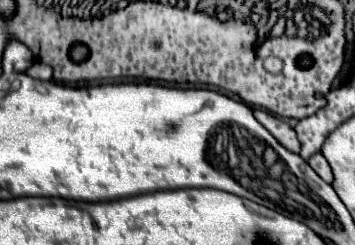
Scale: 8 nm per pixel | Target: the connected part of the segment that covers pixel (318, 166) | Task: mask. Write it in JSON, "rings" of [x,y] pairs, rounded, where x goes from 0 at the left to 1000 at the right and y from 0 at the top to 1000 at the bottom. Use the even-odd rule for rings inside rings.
{"rings":[[[896,620],[896,629],[885,629],[879,645],[873,645],[873,661],[868,661],[873,678],[879,678],[879,694],[913,735],[913,743],[924,743],[924,751],[935,751],[935,694],[930,694],[930,678],[924,678],[924,661],[918,661],[918,645]]]}

